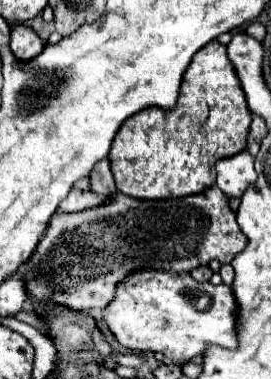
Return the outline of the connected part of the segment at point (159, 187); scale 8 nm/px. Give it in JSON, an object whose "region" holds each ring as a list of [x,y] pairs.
{"region":[[[211,41],[191,59],[191,65],[183,75],[177,105],[173,109],[147,107],[141,113],[131,115],[117,131],[109,159],[119,193],[135,199],[165,199],[187,197],[209,189],[215,183],[215,163],[223,157],[237,155],[247,147],[249,125],[251,111],[247,107],[235,67],[227,57],[227,47],[219,41]]]}

